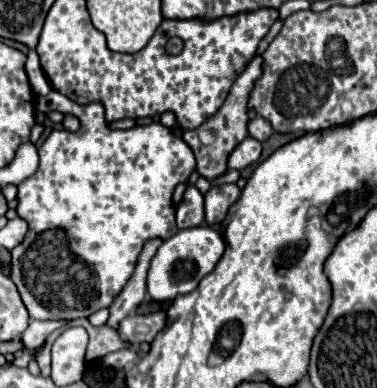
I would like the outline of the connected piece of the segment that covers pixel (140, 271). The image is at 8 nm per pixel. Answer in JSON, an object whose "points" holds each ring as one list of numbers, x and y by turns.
{"points":[[151,238,151,240,147,240,147,244,143,246,133,276,129,278,129,282,125,284,125,288,121,290,121,294,113,300,113,304,111,304,111,308,109,308,111,316,109,316,107,324,109,324,111,328,117,328,117,324,143,300,143,296,145,296,145,278,147,278,149,262,151,262,153,254,157,252,157,248,161,246,161,242,163,242,161,238]]}

